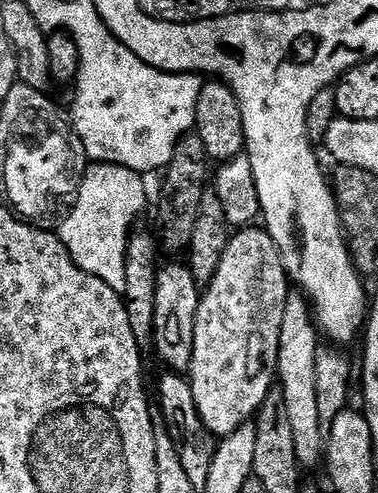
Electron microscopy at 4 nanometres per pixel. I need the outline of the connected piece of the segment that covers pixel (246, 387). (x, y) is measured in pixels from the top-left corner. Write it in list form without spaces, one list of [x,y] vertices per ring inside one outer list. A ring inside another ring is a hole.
[[[259,227],[236,230],[217,273],[202,292],[195,322],[189,378],[195,409],[204,428],[228,433],[242,427],[276,386],[281,325],[292,291],[274,237]]]

